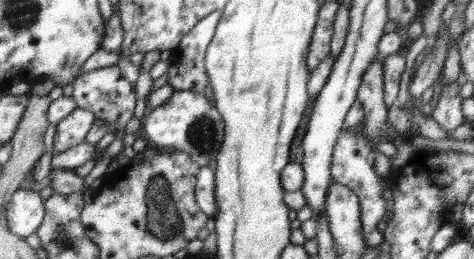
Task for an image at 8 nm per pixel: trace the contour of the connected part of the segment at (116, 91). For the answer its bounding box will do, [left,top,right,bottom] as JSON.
[72,65,136,147]

